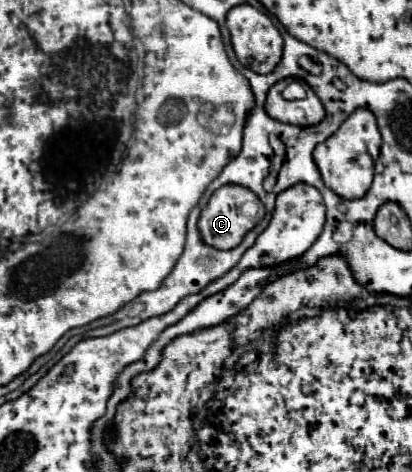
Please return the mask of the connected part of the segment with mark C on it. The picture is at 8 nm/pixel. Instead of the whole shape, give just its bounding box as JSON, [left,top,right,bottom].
[199,184,265,250]

